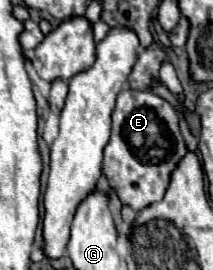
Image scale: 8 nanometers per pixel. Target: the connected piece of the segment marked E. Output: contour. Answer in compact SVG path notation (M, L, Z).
M123 89L117 97L111 139L105 147L103 159L103 173L121 203L139 213L161 201L169 187L171 173L177 169L185 155L187 145L179 131L177 111L155 93Z

